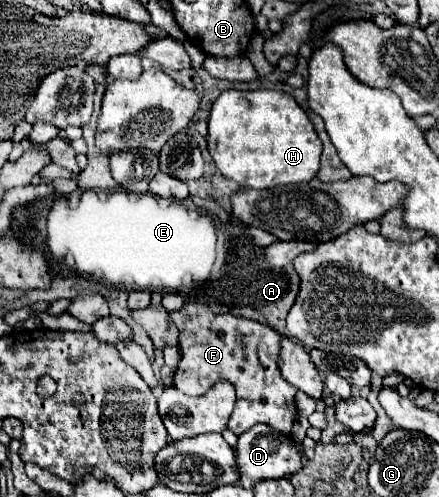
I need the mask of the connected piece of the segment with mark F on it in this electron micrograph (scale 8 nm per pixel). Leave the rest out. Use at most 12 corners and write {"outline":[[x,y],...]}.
{"outline":[[201,303],[173,311],[183,359],[173,387],[237,393],[227,423],[291,433],[297,389],[281,333]]}

